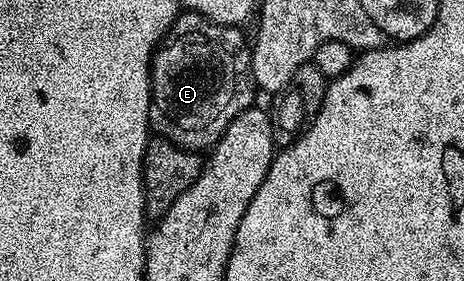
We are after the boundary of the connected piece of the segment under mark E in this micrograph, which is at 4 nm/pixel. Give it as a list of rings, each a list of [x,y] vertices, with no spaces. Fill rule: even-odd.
[[[208,25],[205,28],[205,31],[177,30],[167,42],[156,48],[152,56],[152,100],[148,118],[151,130],[159,138],[169,139],[183,151],[197,153],[215,147],[216,142],[226,133],[232,118],[253,106],[255,99],[252,98],[258,95],[252,82],[250,43],[249,40],[244,40],[244,35],[240,32],[243,30],[239,26]]]

